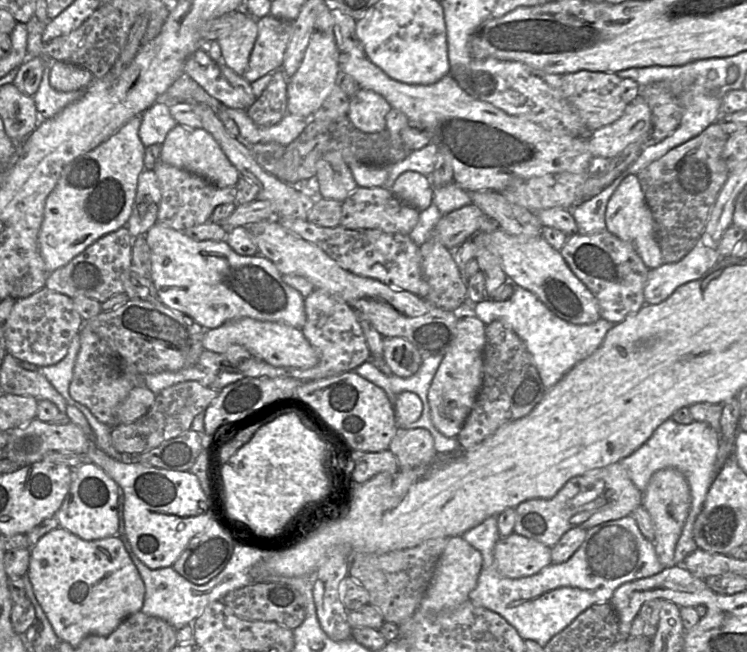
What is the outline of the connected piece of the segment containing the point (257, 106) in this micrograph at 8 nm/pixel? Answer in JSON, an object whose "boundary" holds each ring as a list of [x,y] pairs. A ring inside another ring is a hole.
{"boundary":[[[277,69],[262,95],[245,109],[256,125],[272,126],[287,113],[287,82],[284,70]]]}

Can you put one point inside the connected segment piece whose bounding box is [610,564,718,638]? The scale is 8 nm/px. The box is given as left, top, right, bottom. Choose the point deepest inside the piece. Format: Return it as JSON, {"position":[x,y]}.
{"position":[675,583]}

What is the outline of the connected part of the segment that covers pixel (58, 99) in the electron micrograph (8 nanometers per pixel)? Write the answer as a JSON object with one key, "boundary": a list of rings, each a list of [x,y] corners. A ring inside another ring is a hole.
{"boundary":[[[47,60],[46,67],[44,69],[43,77],[41,83],[39,85],[38,90],[32,96],[35,102],[35,106],[38,112],[38,123],[40,119],[40,123],[46,119],[52,118],[60,113],[66,106],[71,104],[72,102],[78,100],[82,97],[85,90],[78,90],[72,92],[60,92],[55,90],[50,84],[50,70],[51,70],[51,62],[57,62],[54,60]]]}

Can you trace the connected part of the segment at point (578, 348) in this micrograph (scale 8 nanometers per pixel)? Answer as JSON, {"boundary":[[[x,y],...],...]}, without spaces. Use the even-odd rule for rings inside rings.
{"boundary":[[[514,285],[512,296],[503,301],[485,299],[471,306],[471,312],[488,325],[494,320],[508,324],[531,354],[546,389],[555,385],[577,363],[593,354],[614,324],[603,318],[591,324],[575,325],[556,316],[534,293]]]}

